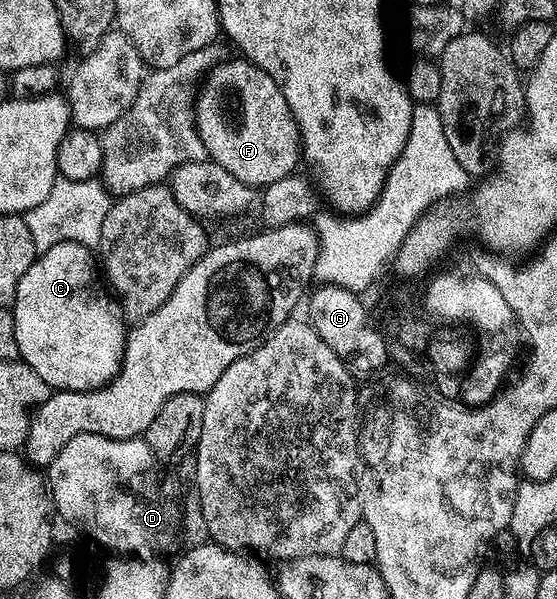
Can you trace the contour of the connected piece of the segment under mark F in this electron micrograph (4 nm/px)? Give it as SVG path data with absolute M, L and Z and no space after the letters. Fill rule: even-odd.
M221 60L207 74L208 82L206 82L206 77L195 98L196 130L200 141L206 147L208 157L222 167L226 167L226 171L230 171L234 179L250 187L263 187L270 183L278 183L278 179L293 176L297 172L296 164L301 164L300 129L296 126L296 120L290 111L290 103L286 103L286 95L282 95L280 84L251 61L232 60Z

